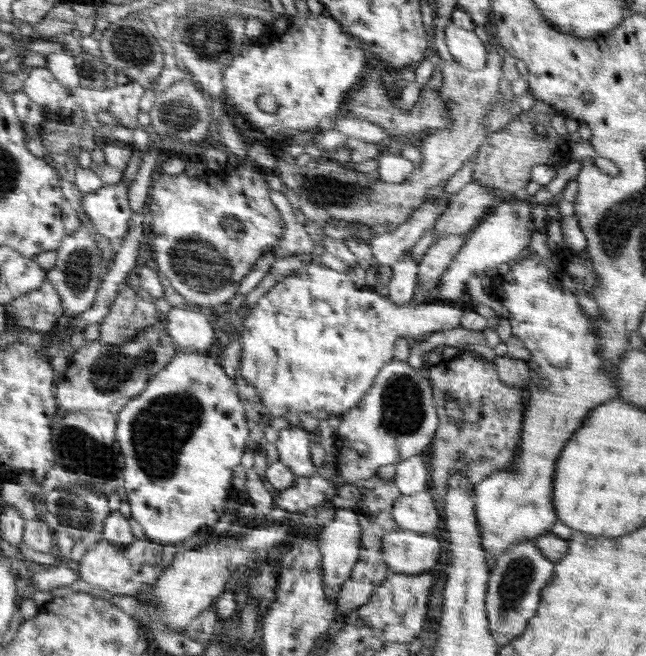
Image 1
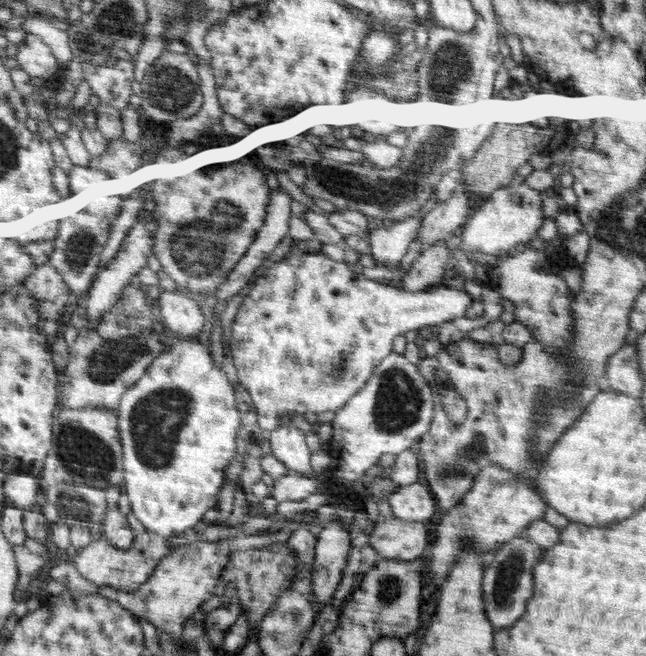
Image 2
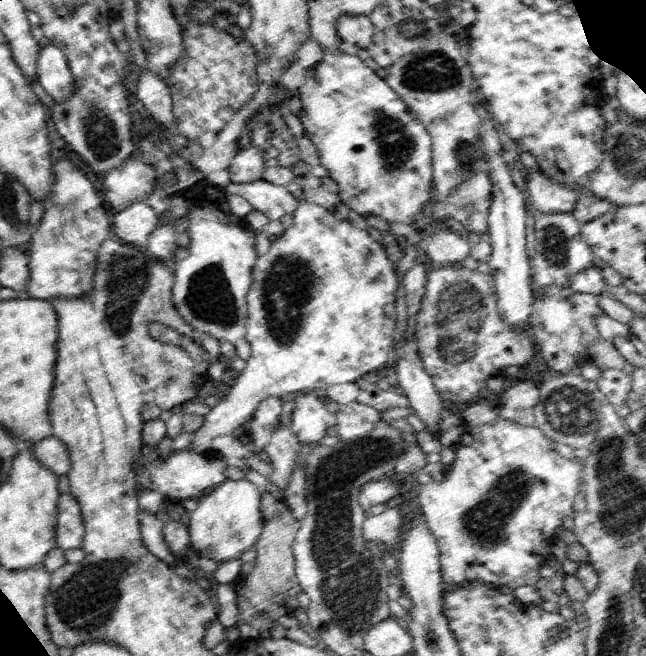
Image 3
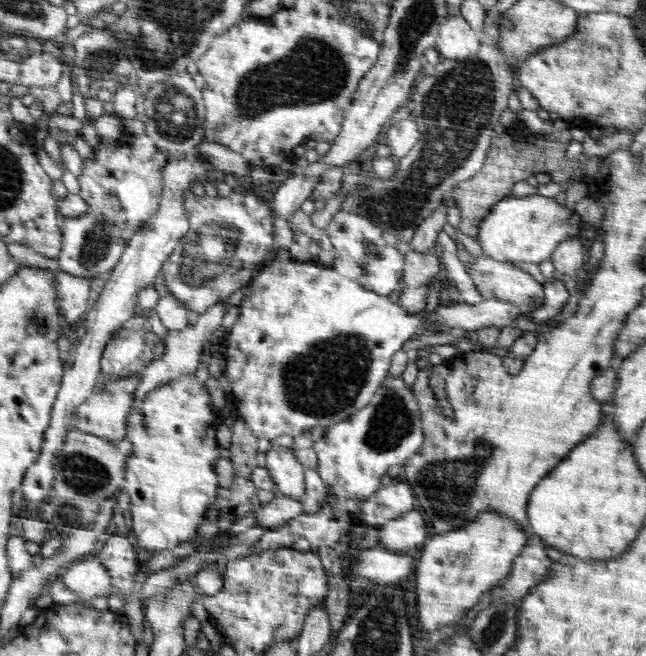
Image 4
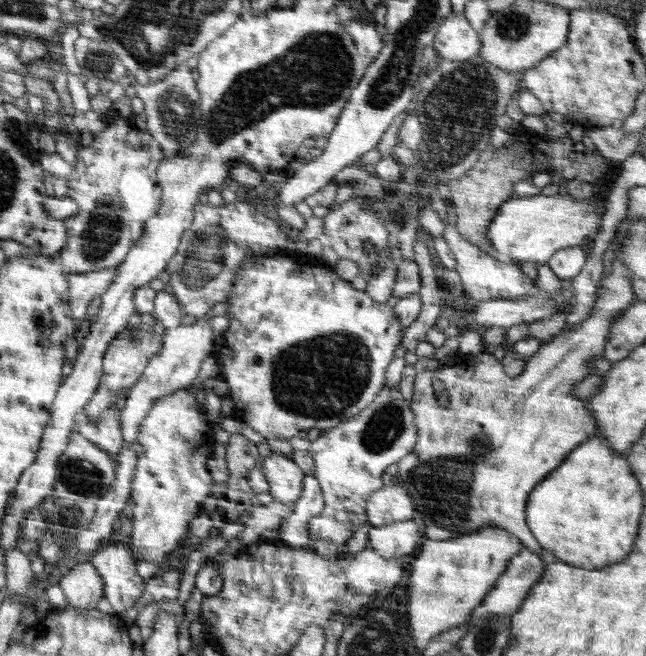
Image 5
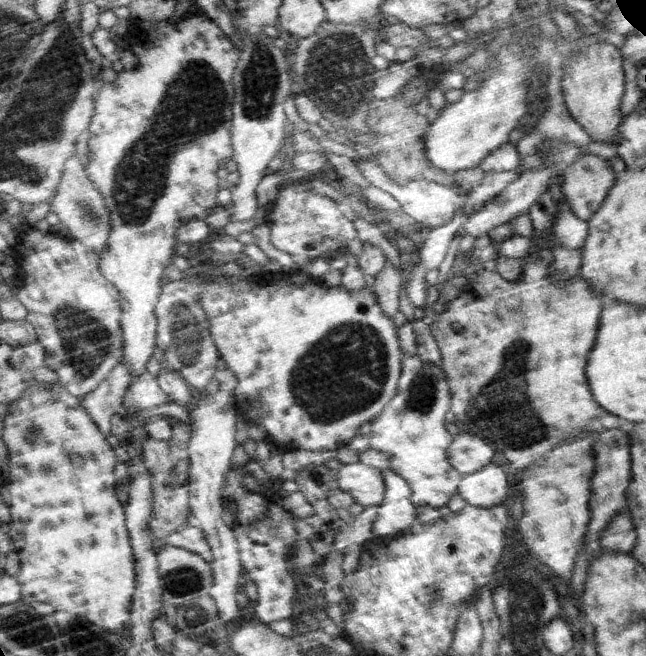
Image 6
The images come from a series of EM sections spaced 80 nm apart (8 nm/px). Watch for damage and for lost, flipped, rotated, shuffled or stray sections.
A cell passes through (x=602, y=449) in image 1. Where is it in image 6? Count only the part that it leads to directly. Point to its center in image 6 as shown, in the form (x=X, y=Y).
(x=643, y=368)

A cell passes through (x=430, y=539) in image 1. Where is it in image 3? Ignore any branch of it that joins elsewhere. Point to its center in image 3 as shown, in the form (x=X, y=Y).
(x=132, y=180)

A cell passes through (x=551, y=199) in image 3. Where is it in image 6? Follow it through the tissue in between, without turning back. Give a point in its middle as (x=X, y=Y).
(x=102, y=403)

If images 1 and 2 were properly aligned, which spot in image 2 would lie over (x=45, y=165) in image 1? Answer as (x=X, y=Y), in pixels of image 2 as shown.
(x=39, y=139)

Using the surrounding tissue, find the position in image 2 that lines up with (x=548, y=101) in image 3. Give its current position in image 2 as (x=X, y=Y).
(x=5, y=364)

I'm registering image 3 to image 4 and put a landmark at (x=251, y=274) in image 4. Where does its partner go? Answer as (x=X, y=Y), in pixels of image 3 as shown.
(x=413, y=328)

